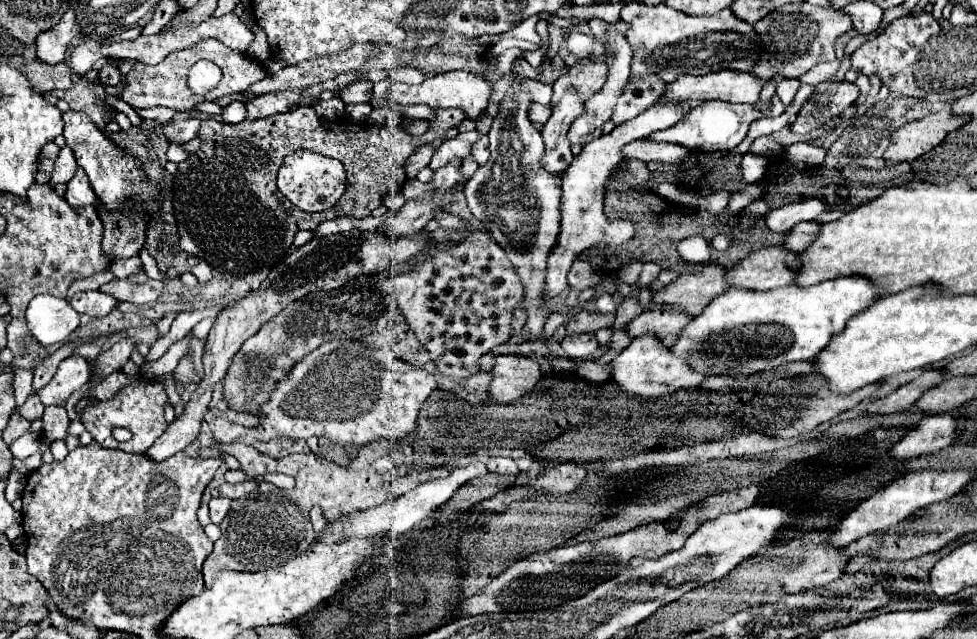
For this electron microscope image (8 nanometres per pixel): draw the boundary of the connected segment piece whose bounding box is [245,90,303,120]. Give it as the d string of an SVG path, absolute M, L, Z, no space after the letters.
M285 90L285 92L271 92L265 96L257 96L245 104L247 108L247 118L265 118L277 112L287 112L289 108L295 106L299 94L303 90Z

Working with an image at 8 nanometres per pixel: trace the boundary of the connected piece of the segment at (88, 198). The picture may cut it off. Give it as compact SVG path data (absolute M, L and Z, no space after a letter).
M77 168L75 176L69 180L67 190L65 190L65 200L71 206L75 206L75 208L81 208L81 206L97 202L95 194L93 194L93 188L89 186L89 180L85 178L85 174L83 174L81 168Z

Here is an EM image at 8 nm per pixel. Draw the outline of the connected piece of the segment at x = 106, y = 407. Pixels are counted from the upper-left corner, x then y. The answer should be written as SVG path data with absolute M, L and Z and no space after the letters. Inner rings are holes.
M137 376L137 382L131 382L129 386L123 386L111 400L107 402L95 402L93 398L87 398L87 404L81 410L75 410L79 414L79 422L83 422L85 430L93 436L95 442L99 442L103 448L119 448L123 452L131 454L143 454L167 428L167 422L163 418L163 408L167 404L167 392L161 382L155 378ZM113 428L127 428L131 432L131 440L117 442L113 438Z

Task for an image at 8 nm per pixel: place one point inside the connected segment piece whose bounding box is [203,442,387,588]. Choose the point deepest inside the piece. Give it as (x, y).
(268, 527)

